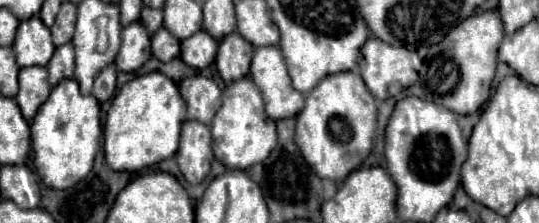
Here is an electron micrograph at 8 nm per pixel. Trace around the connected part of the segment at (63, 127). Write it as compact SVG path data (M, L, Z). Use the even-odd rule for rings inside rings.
M63 79L55 85L47 103L43 103L35 119L31 119L31 147L41 181L47 187L67 189L79 183L79 179L85 179L93 167L101 133L99 101L93 95L81 95L75 79Z

